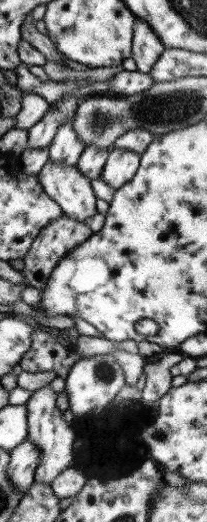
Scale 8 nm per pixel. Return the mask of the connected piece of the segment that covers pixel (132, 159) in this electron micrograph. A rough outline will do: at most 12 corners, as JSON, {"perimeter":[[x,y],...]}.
{"perimeter":[[111,148],[101,179],[118,190],[134,178],[141,155]]}

